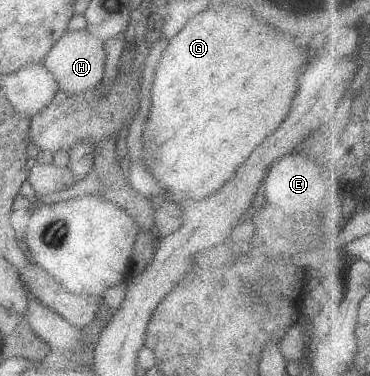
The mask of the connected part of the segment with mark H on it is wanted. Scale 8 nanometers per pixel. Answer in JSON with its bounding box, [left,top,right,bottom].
[43,28,104,94]

